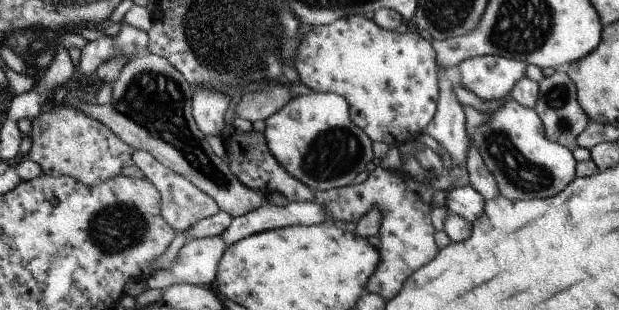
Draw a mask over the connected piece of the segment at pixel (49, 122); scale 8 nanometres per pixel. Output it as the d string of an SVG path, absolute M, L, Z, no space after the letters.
M61 103L46 106L31 120L30 128L32 141L25 158L38 164L45 175L66 175L82 185L92 187L111 176L115 178L122 175L121 170L133 164L133 147L102 122L71 105Z

